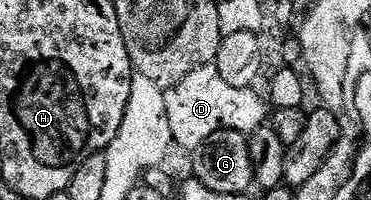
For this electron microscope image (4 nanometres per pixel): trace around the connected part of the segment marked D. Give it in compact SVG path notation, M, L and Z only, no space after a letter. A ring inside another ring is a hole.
M216 63L205 64L192 71L180 83L164 91L165 114L168 115L169 130L175 144L193 151L218 130L236 130L247 135L254 133L270 115L265 98L255 91L252 87L233 88L226 83Z

